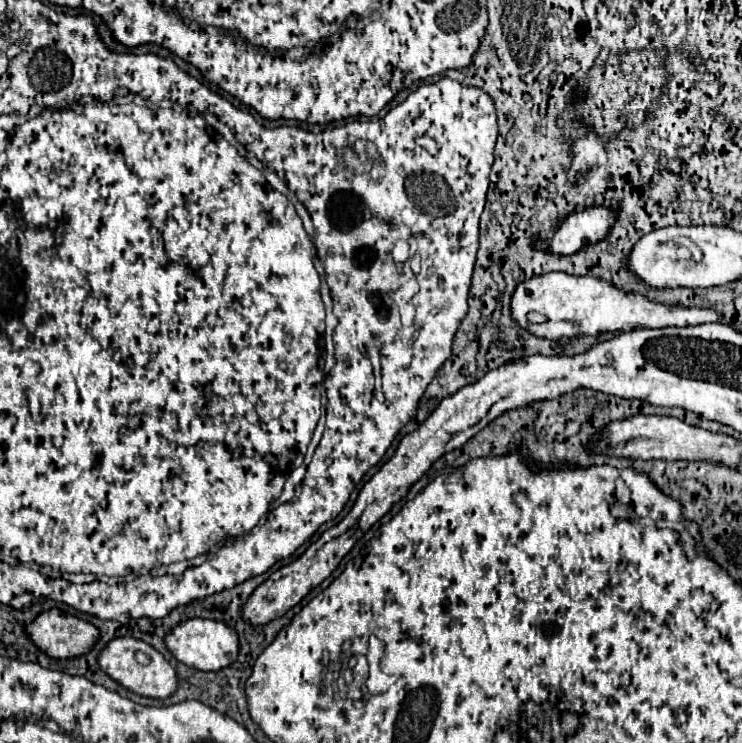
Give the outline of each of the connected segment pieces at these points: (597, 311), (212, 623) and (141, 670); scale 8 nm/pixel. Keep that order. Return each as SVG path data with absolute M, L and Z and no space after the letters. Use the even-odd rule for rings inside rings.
M549 272L535 276L515 290L511 298L513 318L531 334L561 340L579 336L601 336L605 332L629 332L637 328L665 328L665 326L697 326L705 322L723 324L723 316L715 308L695 308L683 304L663 304L647 298L641 292L627 292L597 276L571 276L563 272ZM537 312L545 322L531 322L527 316Z
M203 618L185 620L169 632L169 636L165 638L165 644L179 662L183 662L191 668L203 670L203 672L223 670L223 668L231 666L239 656L239 636L237 636L237 632L223 622L217 622L217 620L203 620Z
M125 636L125 638L115 638L107 644L107 648L99 654L99 666L113 678L117 680L121 686L125 686L127 690L139 694L139 696L147 696L147 698L159 698L159 700L165 700L169 698L175 690L177 690L177 672L175 668L163 658L161 652L157 652L151 644L143 642L143 640L137 640L137 638L131 638L131 636ZM143 650L151 656L151 662L147 666L139 664L135 660L135 654Z

